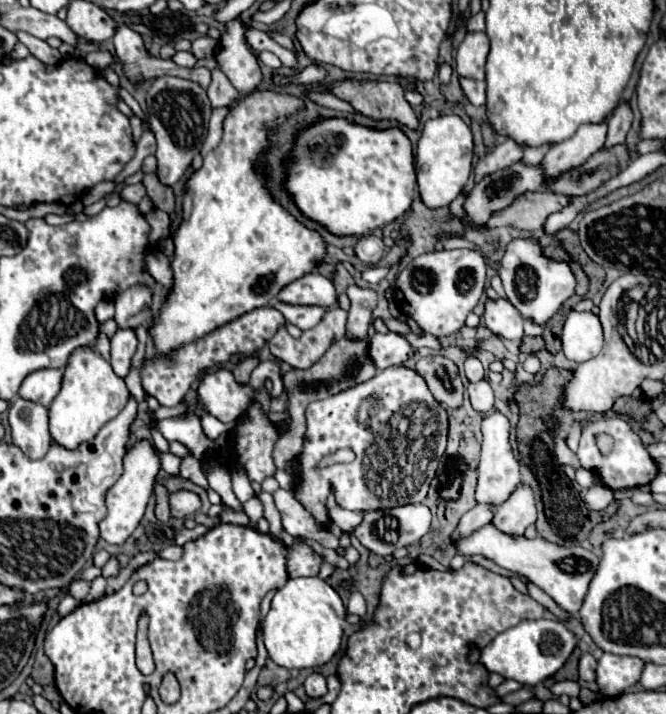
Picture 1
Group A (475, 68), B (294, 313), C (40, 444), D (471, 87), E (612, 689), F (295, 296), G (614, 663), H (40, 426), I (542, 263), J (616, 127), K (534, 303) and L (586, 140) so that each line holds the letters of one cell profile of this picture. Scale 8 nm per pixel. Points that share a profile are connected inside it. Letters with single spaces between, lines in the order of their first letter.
A
B
C H
D
E G
F
I K
J
L

